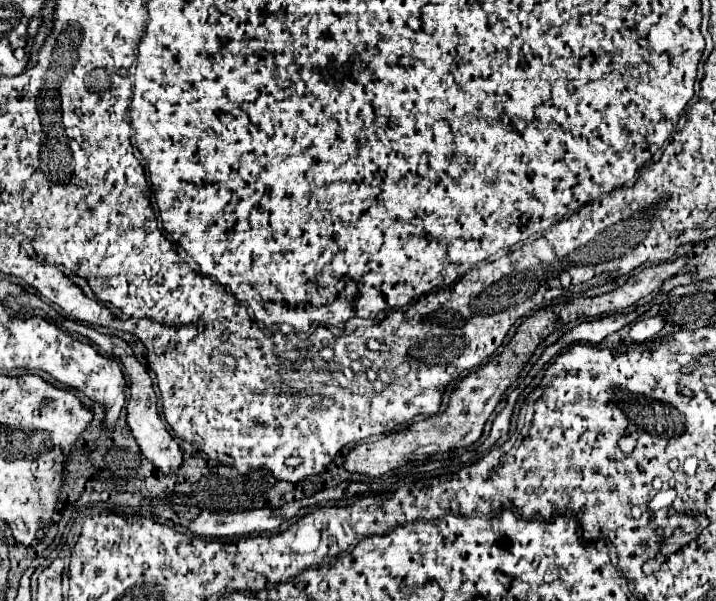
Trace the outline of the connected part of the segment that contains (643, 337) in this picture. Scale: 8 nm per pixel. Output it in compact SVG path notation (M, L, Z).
M649 317L649 319L641 319L635 321L629 329L629 337L633 341L647 341L651 339L655 333L659 333L663 327L663 319L661 317Z

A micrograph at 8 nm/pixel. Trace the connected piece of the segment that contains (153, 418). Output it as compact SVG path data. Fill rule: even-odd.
M115 341L115 347L113 347L113 353L119 351L119 361L123 363L123 367L127 369L127 375L131 379L131 397L127 401L127 425L133 433L133 437L137 439L143 455L157 467L161 469L165 475L169 473L175 473L181 469L183 465L183 451L181 447L175 443L175 437L171 437L171 433L167 431L165 423L161 421L159 417L159 411L157 411L157 397L155 397L155 391L153 391L153 383L151 383L151 377L147 373L147 369L139 363L139 359L133 355L131 347L125 343L125 341Z

